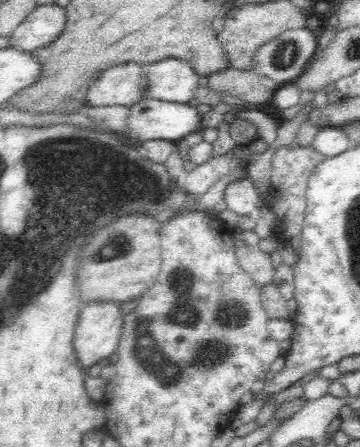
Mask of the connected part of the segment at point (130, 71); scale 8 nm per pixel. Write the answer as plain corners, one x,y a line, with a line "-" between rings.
138,62
118,64
102,71
87,90
86,100
91,107
122,104
131,106
139,102
141,79
145,66

